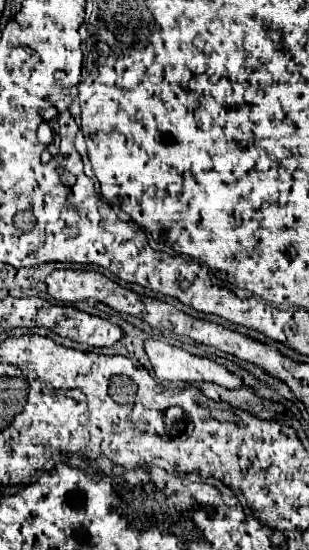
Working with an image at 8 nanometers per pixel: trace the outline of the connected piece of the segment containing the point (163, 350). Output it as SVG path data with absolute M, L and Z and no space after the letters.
M146 340L144 342L146 354L154 366L158 380L168 382L214 382L224 388L240 388L242 378L232 374L226 366L216 364L210 358L192 356L186 350L160 342L160 340Z

